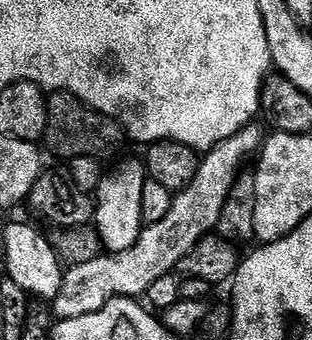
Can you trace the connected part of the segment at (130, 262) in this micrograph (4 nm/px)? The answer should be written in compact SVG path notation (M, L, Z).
M251 125L242 127L235 135L217 143L211 151L205 152L198 164L198 172L187 187L173 196L168 213L160 222L145 226L128 250L117 252L115 255L99 255L94 260L72 269L74 283L62 283L50 307L53 316L60 321L76 320L101 311L103 305L116 296L145 296L154 282L171 274L199 240L217 228L218 218L231 198L230 190L234 187L234 178L237 177L242 162L250 154L253 156L263 142L264 131L257 125Z

